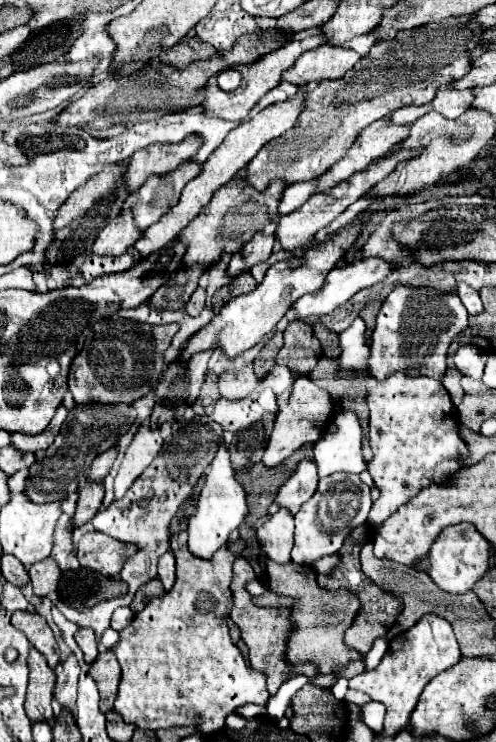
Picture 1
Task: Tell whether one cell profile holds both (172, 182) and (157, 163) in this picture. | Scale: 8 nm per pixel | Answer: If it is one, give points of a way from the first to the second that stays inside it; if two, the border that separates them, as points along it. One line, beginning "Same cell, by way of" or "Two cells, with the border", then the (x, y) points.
Two cells, with the border (137, 192), (151, 175), (161, 176), (172, 173), (179, 165), (191, 161)

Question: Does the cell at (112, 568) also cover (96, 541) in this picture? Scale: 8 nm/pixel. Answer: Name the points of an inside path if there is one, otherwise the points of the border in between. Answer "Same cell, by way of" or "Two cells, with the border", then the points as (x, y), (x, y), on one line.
Same cell, by way of (105, 554)

